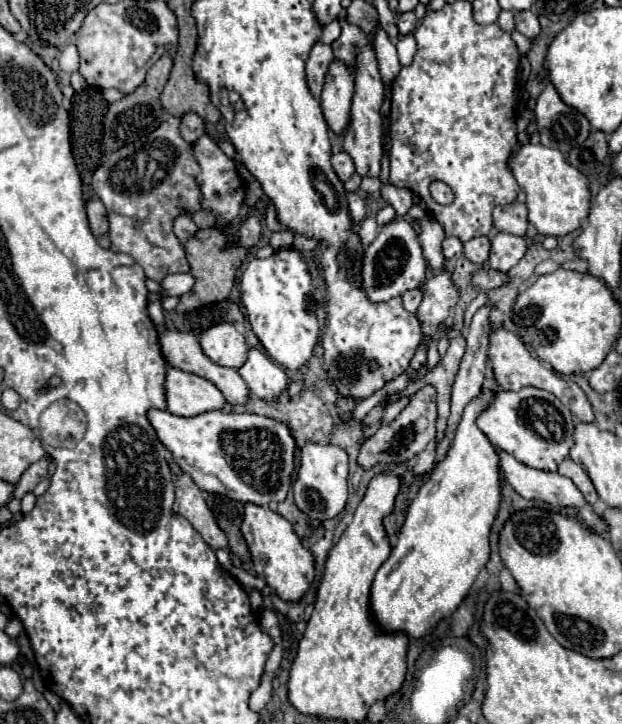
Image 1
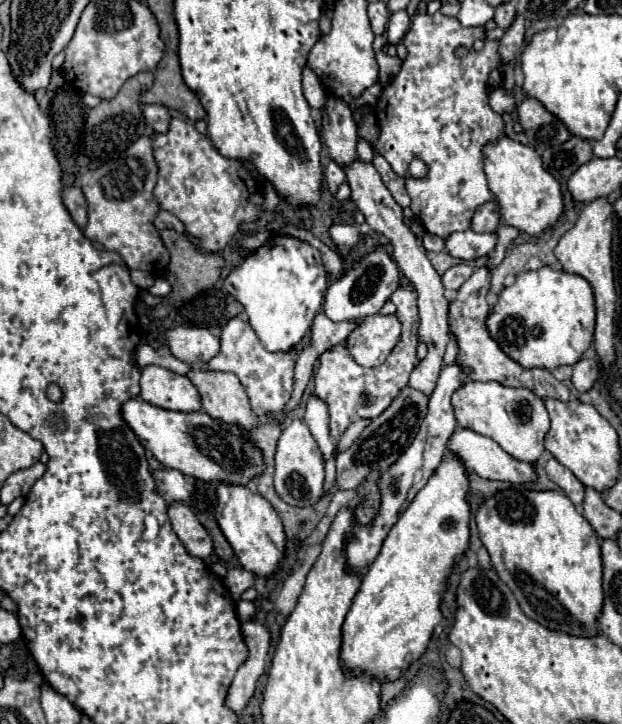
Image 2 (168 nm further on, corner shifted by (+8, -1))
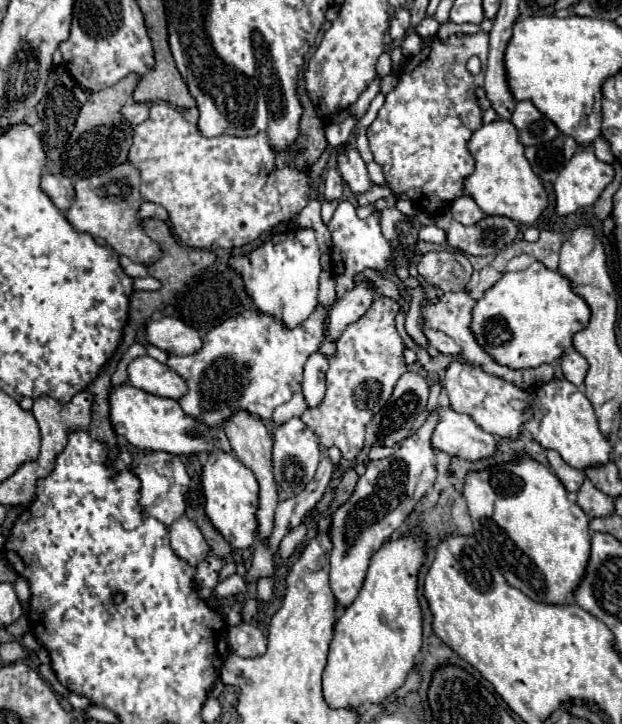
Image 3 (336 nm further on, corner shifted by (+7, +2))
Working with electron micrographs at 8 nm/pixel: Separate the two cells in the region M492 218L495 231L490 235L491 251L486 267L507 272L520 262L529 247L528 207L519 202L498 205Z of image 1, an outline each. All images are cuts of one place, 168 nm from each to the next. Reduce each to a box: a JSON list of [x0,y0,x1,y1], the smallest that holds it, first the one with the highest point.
[[492,203,530,237],[486,231,528,271]]

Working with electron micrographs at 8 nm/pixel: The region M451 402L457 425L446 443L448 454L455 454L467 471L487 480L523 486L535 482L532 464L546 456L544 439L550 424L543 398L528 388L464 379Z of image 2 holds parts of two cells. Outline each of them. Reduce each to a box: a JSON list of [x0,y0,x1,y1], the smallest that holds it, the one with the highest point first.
[[451,379,550,464],[446,425,536,485]]

